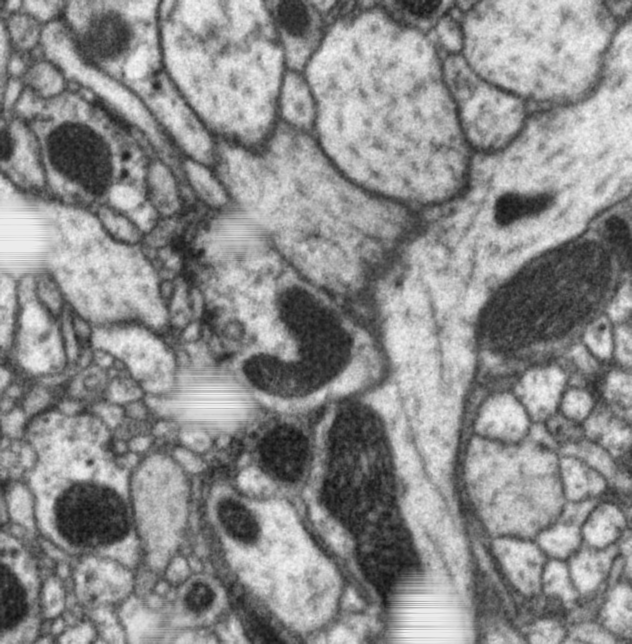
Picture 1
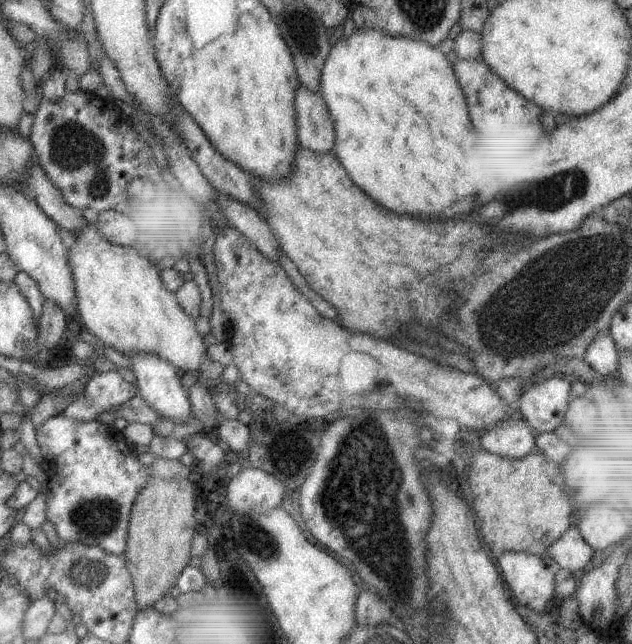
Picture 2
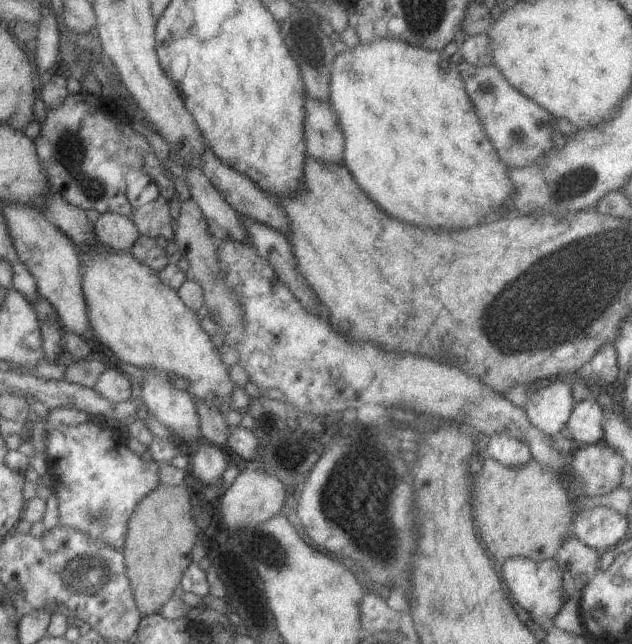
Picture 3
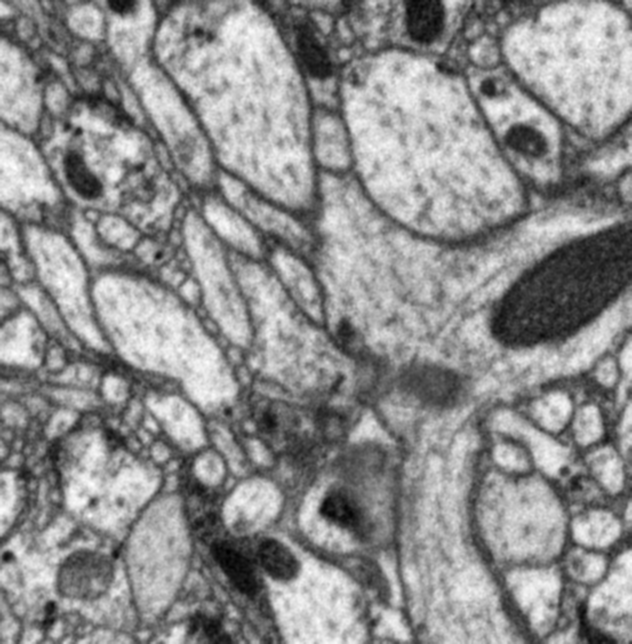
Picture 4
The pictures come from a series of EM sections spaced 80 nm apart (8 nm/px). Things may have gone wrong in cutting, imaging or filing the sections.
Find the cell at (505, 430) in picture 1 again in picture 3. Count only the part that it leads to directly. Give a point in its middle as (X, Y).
(501, 447)

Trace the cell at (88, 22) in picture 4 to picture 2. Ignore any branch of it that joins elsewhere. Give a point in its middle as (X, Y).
(65, 5)

